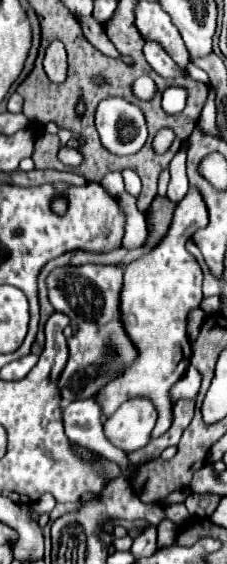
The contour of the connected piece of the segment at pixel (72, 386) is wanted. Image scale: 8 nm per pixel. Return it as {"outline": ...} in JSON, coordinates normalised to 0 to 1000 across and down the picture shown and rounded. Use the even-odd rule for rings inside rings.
{"outline":[[[366,468],[366,472],[278,472],[278,475],[242,475],[207,496],[207,525],[216,525],[216,535],[233,535],[233,546],[278,553],[278,557],[304,557],[313,564],[339,567],[339,578],[348,578],[348,589],[304,599],[304,638],[295,638],[295,649],[278,652],[269,667],[260,667],[260,695],[269,695],[269,706],[286,713],[322,713],[322,709],[374,709],[374,706],[410,706],[419,695],[463,684],[480,674],[498,674],[507,667],[524,667],[524,660],[577,645],[604,631],[586,610],[568,606],[559,592],[542,589],[533,582],[533,571],[524,571],[524,514],[533,514],[533,475],[507,472],[507,468],[471,468],[471,472],[445,472],[445,468]],[[410,649],[419,652],[419,663],[392,663],[383,652]]]}

